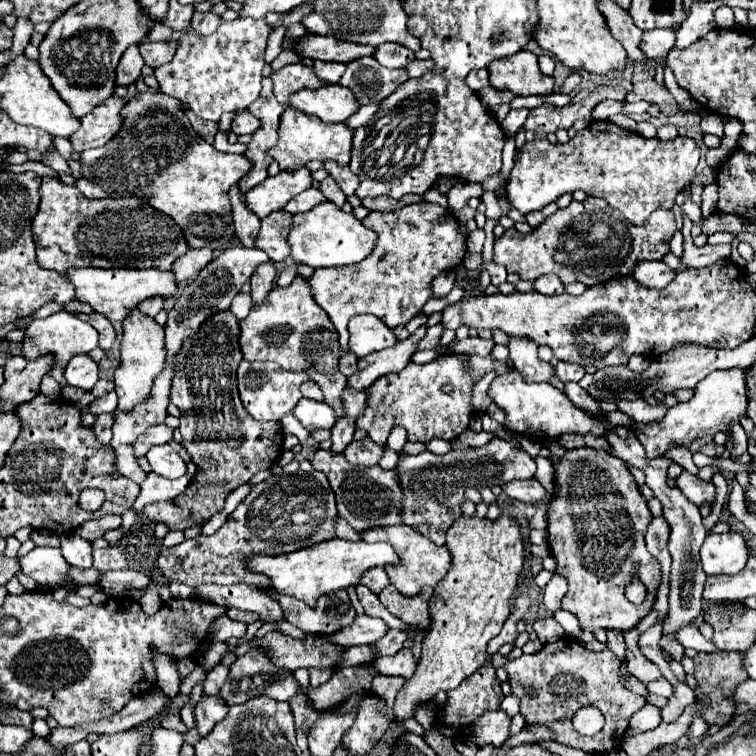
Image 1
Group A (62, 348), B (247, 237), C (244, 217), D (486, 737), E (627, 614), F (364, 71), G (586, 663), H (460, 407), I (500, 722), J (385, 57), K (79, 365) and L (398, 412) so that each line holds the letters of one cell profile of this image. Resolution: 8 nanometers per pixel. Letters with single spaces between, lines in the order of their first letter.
A
B C
D I
E
F
G
H L
J
K

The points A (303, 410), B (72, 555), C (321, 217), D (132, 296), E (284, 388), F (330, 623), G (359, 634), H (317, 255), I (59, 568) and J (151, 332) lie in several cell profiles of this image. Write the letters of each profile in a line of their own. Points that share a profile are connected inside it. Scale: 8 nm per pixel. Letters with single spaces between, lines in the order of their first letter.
A
B
C H
D
E
F
G
I
J

